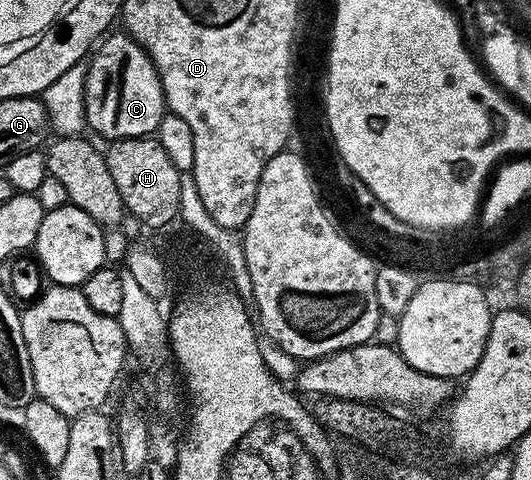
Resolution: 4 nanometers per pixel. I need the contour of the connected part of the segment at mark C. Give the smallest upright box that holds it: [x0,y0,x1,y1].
[86,32,165,139]

